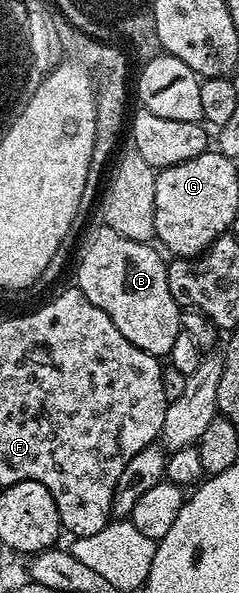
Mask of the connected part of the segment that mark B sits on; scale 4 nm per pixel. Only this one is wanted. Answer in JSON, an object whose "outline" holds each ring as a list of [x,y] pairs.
{"outline":[[[97,227],[88,237],[89,245],[80,253],[80,262],[76,265],[75,288],[80,290],[94,307],[106,311],[110,315],[110,323],[134,343],[142,351],[146,351],[157,359],[167,358],[168,353],[174,347],[174,339],[178,339],[181,330],[180,313],[182,308],[174,301],[174,295],[170,295],[170,283],[168,282],[168,266],[165,258],[160,258],[151,248],[151,244],[126,239],[126,235],[118,235],[118,231]]]}

